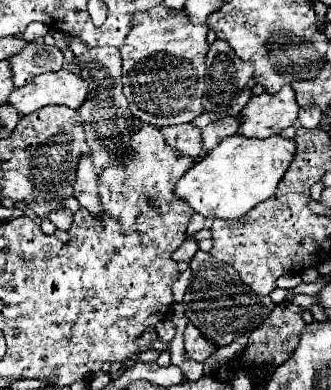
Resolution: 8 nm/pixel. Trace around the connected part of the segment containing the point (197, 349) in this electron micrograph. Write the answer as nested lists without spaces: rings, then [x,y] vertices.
[[[188,323],[184,331],[184,349],[186,349],[186,357],[194,361],[204,361],[216,351],[216,347],[210,345],[208,339],[204,339],[204,335],[200,335],[200,331],[196,331],[192,323]]]

